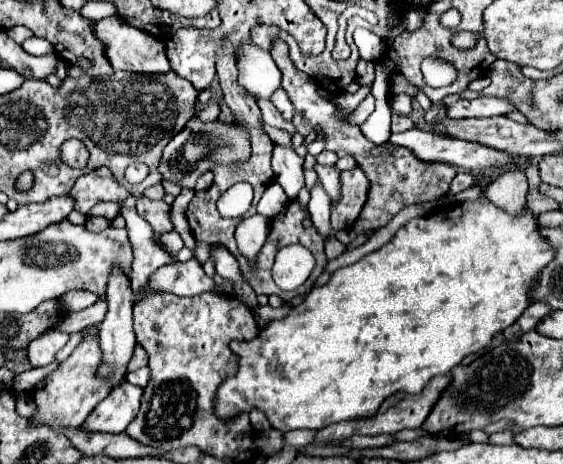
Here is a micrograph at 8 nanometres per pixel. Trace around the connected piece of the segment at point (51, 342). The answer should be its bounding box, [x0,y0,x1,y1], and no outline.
[28,330,68,366]

